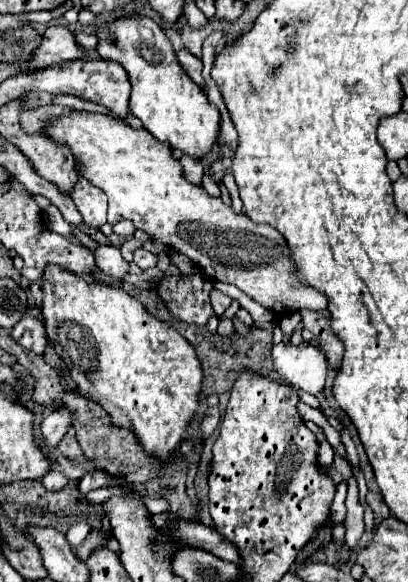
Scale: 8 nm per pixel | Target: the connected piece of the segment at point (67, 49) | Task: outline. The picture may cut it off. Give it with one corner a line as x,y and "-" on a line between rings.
51,26
43,34
43,44
33,54
31,66
33,68
51,66
51,64
75,60
75,58
81,58
81,56
83,56
81,46
77,44
75,36
63,26

